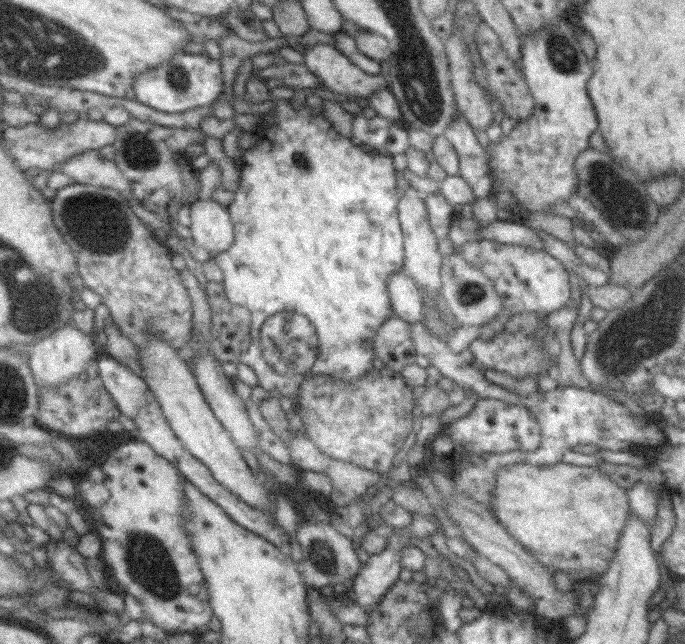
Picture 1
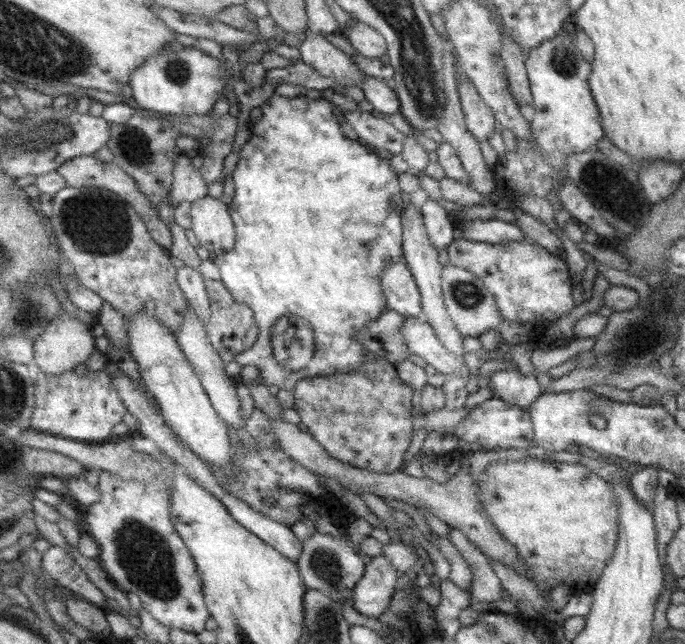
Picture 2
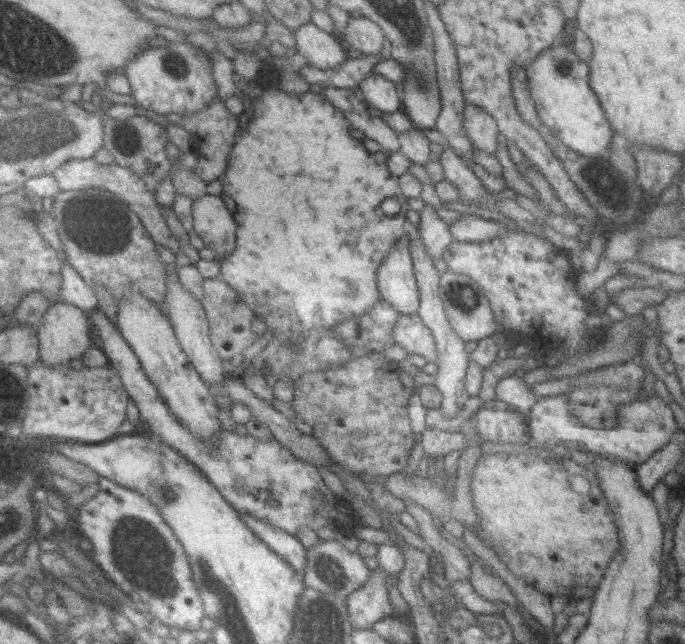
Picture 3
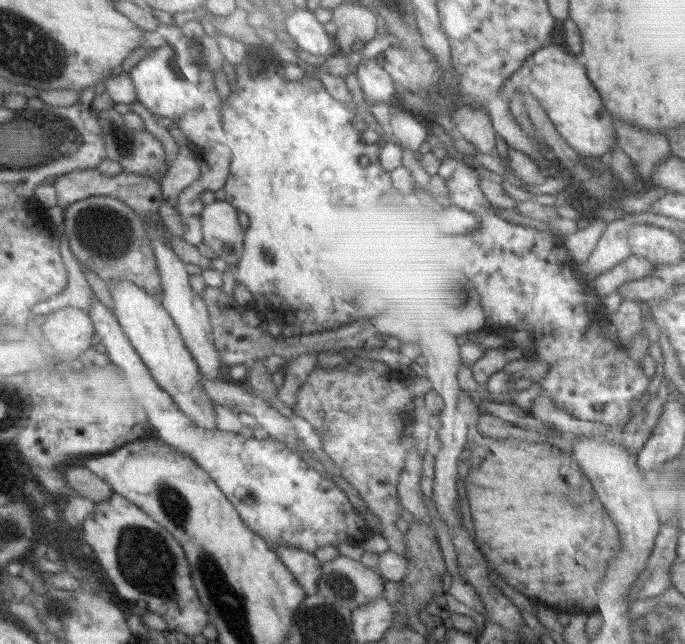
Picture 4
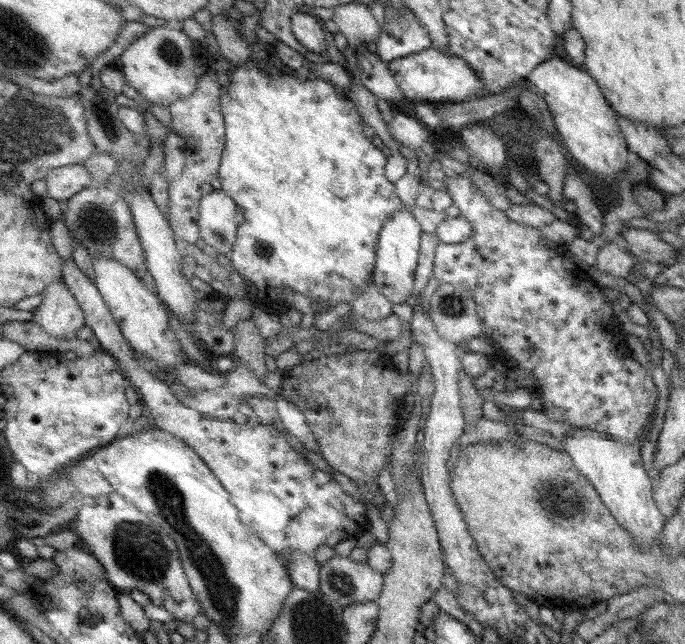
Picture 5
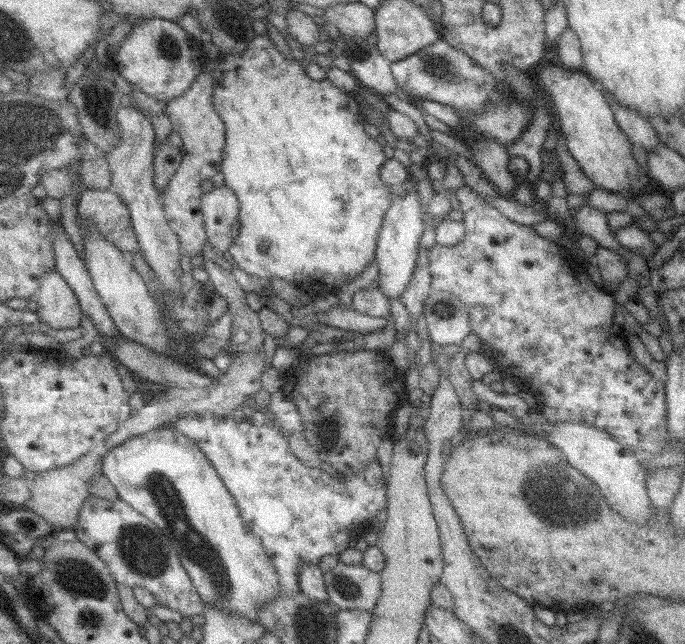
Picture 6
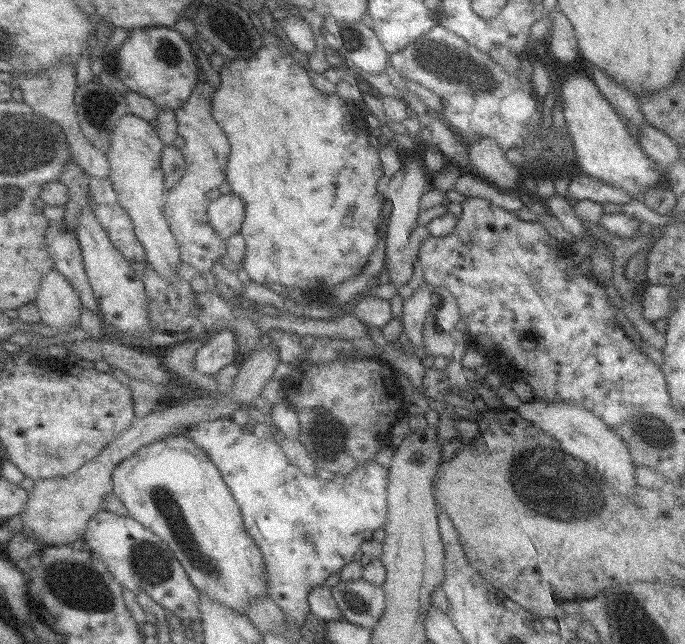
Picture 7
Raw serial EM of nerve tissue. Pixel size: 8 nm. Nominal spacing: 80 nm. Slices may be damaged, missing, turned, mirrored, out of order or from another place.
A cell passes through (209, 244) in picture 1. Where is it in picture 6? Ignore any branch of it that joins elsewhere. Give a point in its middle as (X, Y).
(219, 208)

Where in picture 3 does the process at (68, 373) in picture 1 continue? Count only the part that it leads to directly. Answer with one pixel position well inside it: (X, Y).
(65, 333)

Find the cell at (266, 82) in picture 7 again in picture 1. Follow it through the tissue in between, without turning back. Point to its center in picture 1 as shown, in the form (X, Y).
(317, 233)

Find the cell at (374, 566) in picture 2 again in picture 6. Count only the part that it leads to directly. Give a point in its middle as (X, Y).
(353, 625)

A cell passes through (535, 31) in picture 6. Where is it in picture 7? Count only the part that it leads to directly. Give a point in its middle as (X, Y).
(512, 28)

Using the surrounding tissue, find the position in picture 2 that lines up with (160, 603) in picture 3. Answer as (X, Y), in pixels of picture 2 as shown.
(160, 603)

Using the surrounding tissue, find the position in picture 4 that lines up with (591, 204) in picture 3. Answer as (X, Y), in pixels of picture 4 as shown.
(585, 196)

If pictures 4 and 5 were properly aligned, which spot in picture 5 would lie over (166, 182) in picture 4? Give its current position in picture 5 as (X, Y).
(160, 174)

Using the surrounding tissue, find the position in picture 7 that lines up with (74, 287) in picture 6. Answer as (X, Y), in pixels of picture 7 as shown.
(78, 298)

